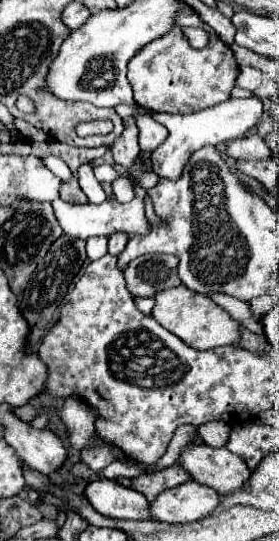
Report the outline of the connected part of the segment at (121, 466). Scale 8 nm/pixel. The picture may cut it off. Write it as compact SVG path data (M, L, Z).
M114 461L103 471L98 471L98 475L107 479L116 480L119 477L137 477L144 470L137 464L131 464L126 461Z

